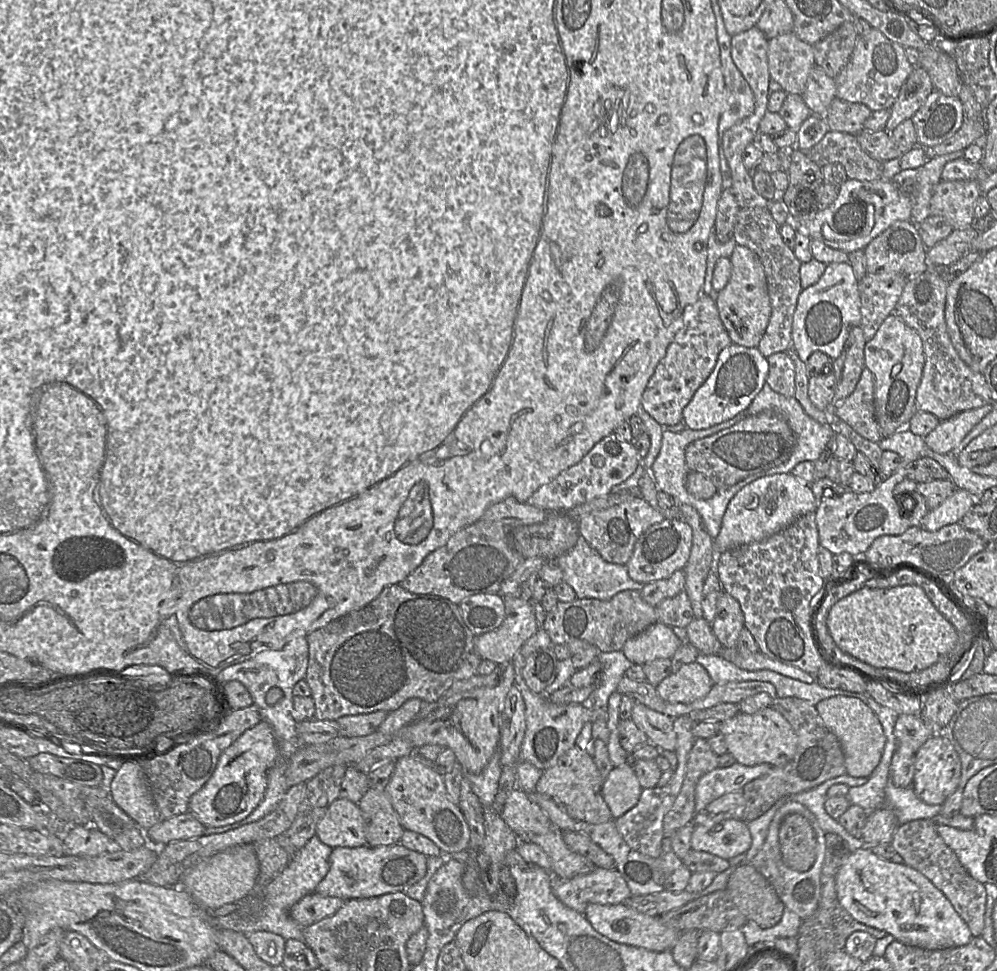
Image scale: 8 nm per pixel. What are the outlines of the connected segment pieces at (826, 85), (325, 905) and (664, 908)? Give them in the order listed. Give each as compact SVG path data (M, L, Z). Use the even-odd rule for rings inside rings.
M814 66L808 76L803 100L812 114L824 115L836 97L836 84L820 67Z
M312 893L291 906L289 915L299 926L306 927L335 914L345 902L341 898Z
M664 891L653 894L630 896L625 904L638 912L651 916L660 916L671 910L678 909L687 903L698 899L699 892Z

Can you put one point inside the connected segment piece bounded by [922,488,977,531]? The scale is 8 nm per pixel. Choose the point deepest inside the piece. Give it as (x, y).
(951, 510)

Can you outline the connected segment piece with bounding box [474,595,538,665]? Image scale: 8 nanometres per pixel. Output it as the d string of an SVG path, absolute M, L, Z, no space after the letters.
M505 595L505 618L495 630L475 636L474 652L497 665L511 662L520 647L538 631L531 602Z

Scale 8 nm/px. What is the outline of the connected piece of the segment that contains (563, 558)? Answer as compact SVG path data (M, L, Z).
M581 535L575 546L567 553L558 557L555 562L563 572L563 582L574 589L577 598L579 599L589 598L608 601L621 591L641 591L644 586L644 584L630 578L625 565L605 561Z

